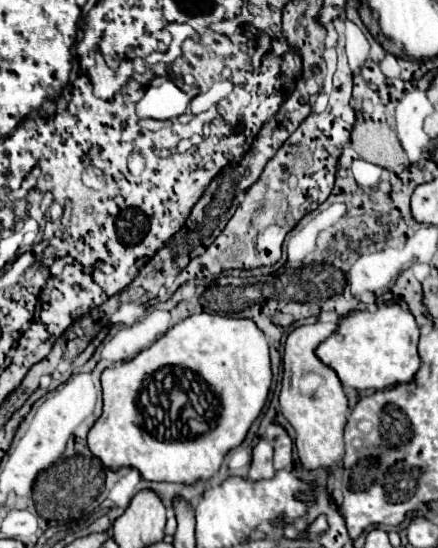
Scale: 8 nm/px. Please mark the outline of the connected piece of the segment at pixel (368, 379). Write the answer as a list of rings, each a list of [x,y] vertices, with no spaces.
[[[385,305],[375,313],[347,313],[337,331],[315,349],[315,355],[337,373],[339,381],[347,389],[385,389],[389,385],[407,383],[417,373],[421,363],[417,355],[417,339],[419,325],[413,315],[399,305]]]

